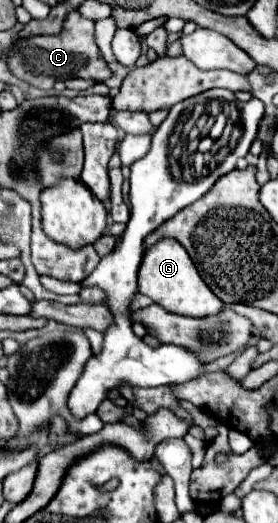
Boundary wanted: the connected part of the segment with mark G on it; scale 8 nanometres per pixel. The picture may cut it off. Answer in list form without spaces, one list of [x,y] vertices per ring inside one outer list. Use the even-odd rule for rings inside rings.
[[[162,239],[146,251],[138,273],[138,285],[140,293],[148,295],[154,303],[162,305],[166,311],[176,315],[216,315],[224,307],[224,303],[206,287],[186,249],[176,239]]]

